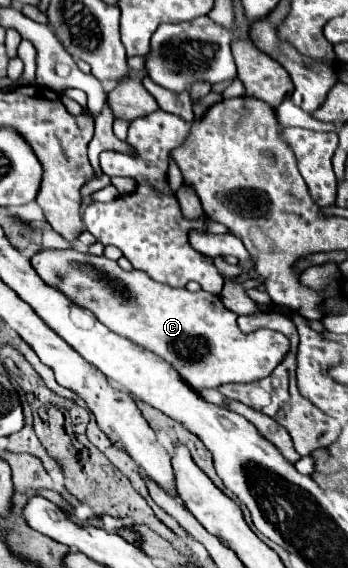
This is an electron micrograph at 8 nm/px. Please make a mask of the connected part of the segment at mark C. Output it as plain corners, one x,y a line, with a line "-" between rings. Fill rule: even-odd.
40,248
30,258
30,262
46,284
60,290
74,304
92,310
96,314
96,318
100,318
100,322
106,324
112,332
136,342
144,350
150,350
156,356
160,356
162,360
170,362
174,366
174,370
182,376
182,380
194,390
218,388
220,384
226,384
226,382
248,384
248,382
262,380
272,374
272,370
282,362
282,358
288,352
290,342
280,332
262,330
262,338
246,336
236,324
238,314
228,310
222,304
218,294
210,294
204,290
188,292
186,288
170,288
162,282
152,280
142,270
126,272
118,266
116,260
108,260
104,256
94,256
94,254
82,254
74,248
66,248
66,250

